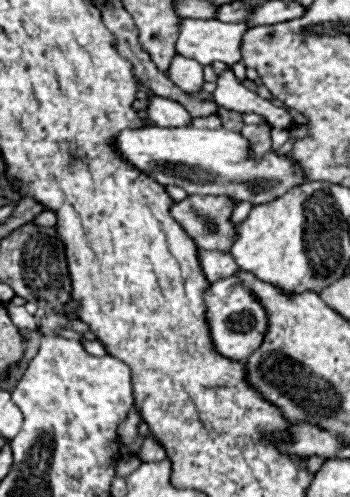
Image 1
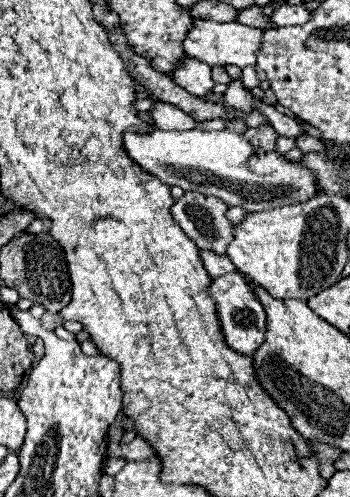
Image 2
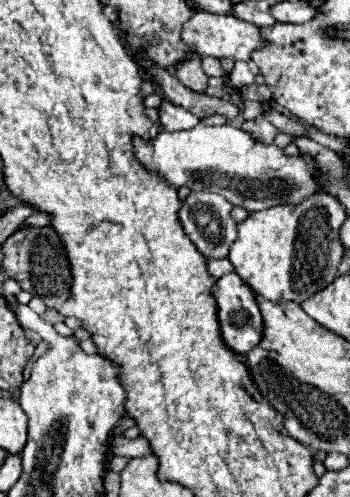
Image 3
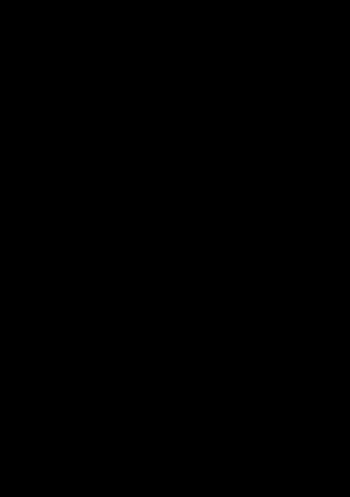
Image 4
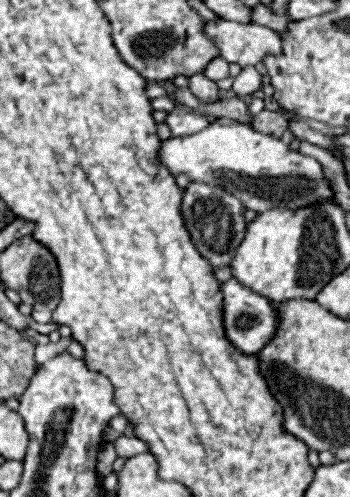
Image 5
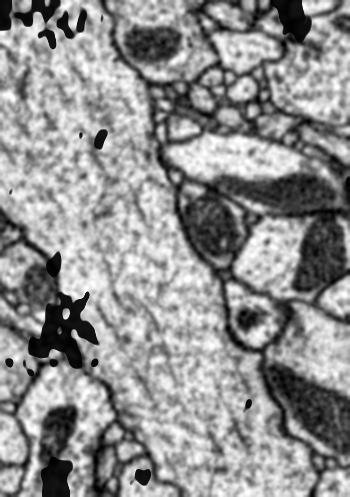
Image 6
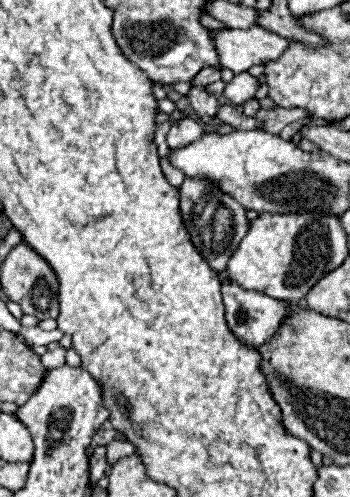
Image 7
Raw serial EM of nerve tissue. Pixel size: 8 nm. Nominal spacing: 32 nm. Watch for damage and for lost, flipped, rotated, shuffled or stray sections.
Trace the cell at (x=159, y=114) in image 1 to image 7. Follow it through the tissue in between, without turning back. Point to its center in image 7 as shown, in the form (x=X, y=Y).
(x=185, y=132)

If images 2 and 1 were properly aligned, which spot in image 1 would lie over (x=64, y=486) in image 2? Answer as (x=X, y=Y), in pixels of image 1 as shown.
(x=63, y=481)

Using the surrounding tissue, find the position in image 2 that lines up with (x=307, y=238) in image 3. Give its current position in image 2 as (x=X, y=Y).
(x=314, y=240)

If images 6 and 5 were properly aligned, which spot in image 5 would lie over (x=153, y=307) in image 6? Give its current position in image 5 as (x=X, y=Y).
(x=151, y=301)

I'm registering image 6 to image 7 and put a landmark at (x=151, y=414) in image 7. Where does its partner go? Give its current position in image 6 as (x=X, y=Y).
(x=156, y=415)

